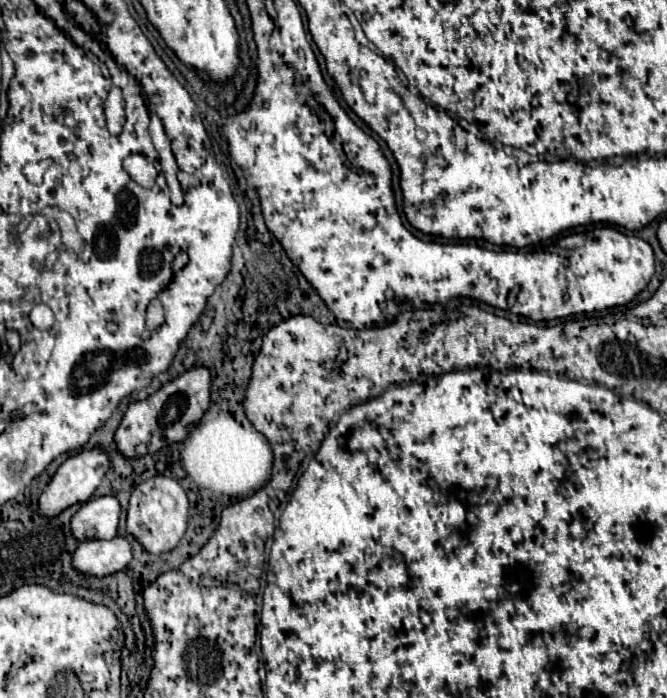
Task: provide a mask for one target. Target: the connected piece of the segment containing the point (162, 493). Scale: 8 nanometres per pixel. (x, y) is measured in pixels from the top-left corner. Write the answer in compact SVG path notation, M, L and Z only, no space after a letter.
M153 476L141 482L131 494L127 510L127 532L133 534L151 554L171 552L187 530L187 516L189 500L181 484L167 476Z

